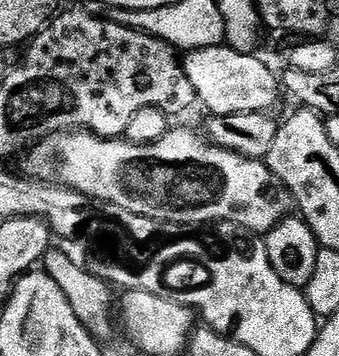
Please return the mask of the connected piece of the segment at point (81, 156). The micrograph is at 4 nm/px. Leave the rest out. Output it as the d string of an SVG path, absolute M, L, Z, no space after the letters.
M173 127L149 144L132 144L125 138L96 136L83 130L55 132L52 136L37 139L36 145L29 150L27 175L42 184L56 184L59 188L81 192L104 203L114 203L132 214L142 214L142 218L167 224L209 226L215 220L225 220L228 224L249 228L252 234L267 234L291 213L288 211L293 211L294 201L288 187L268 169L264 160L248 160L216 144L209 144L199 131L196 132Z

